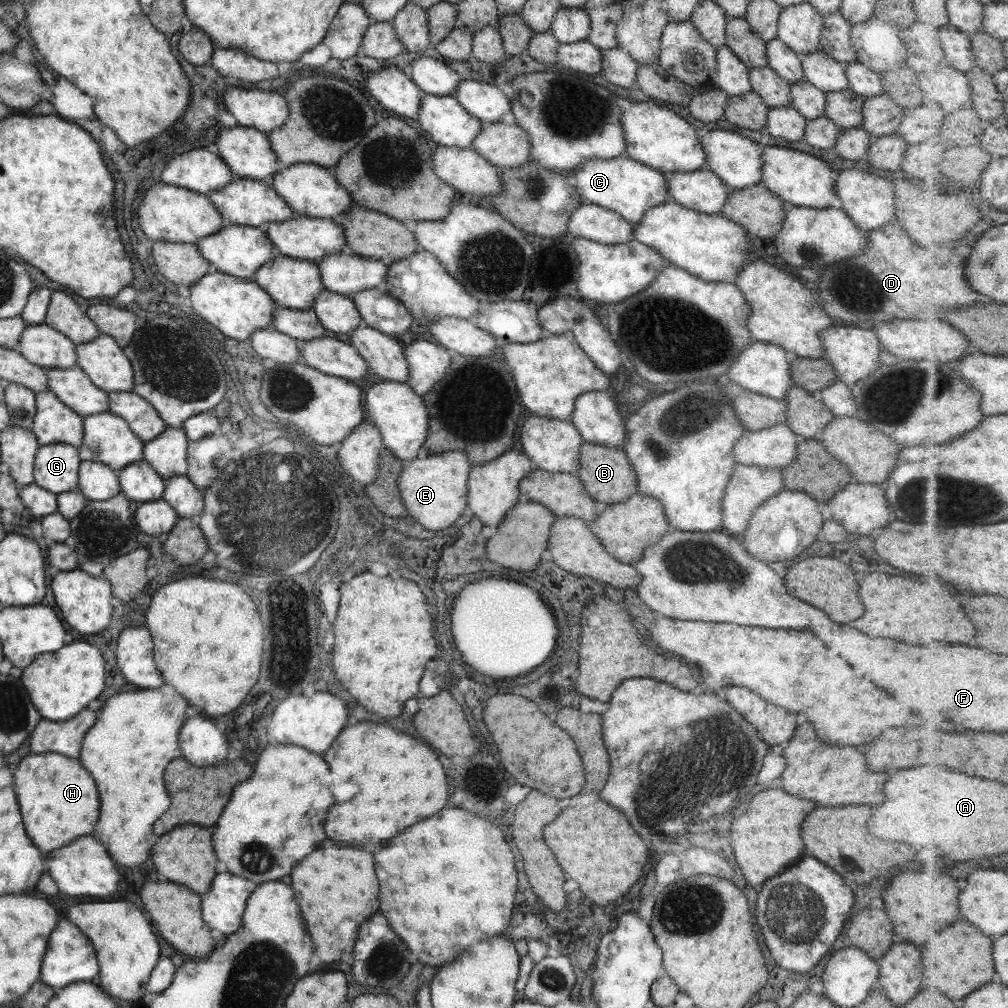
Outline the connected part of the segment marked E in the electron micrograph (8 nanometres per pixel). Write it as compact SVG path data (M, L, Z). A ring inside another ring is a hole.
M447 451L438 455L423 453L404 462L397 488L408 515L427 529L447 528L453 524L467 506L467 475L471 466L461 451Z

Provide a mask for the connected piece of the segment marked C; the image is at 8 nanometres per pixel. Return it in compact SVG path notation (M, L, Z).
M625 155L613 159L589 159L573 173L575 188L583 201L615 212L637 225L647 209L669 200L663 175Z

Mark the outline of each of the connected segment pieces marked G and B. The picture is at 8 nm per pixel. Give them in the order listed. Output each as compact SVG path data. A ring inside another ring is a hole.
M67 444L39 446L36 452L35 483L47 492L59 494L77 490L79 470L78 450Z
M582 442L579 447L579 469L576 476L600 506L623 502L637 492L637 474L629 464L623 448Z

